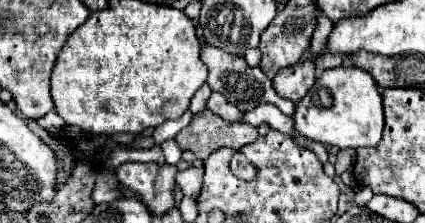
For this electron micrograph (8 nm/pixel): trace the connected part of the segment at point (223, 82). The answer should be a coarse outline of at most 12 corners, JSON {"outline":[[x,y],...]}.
{"outline":[[213,46],[201,48],[207,84],[239,110],[261,102],[293,116],[259,68]]}

